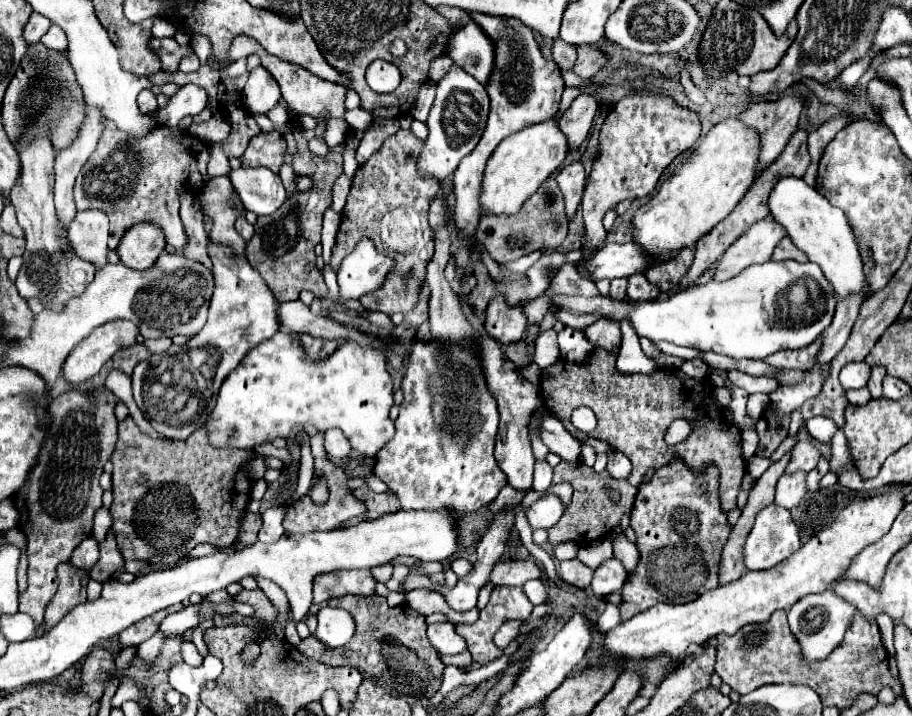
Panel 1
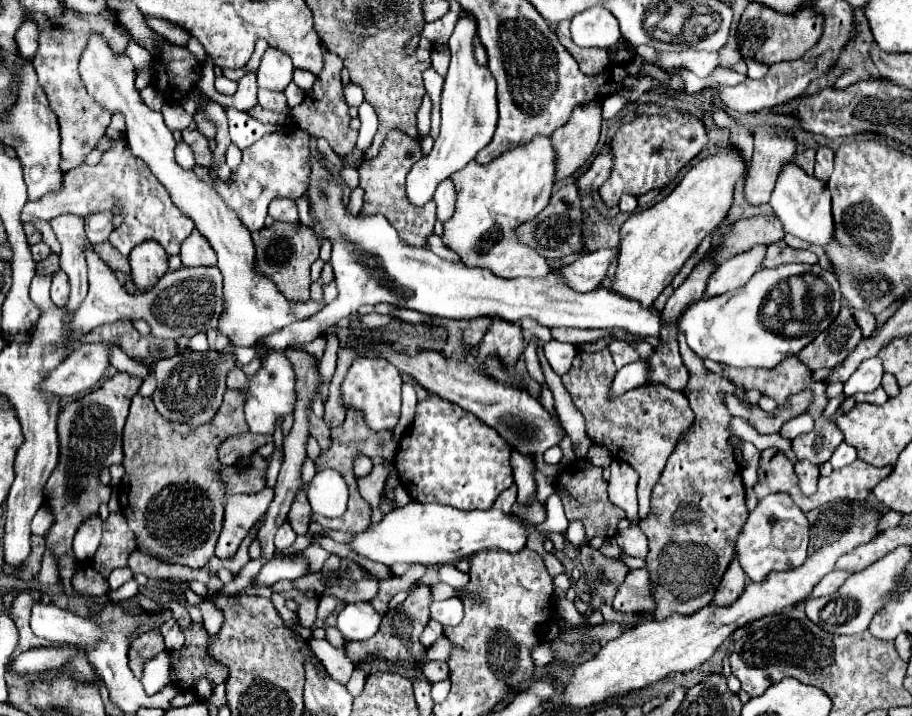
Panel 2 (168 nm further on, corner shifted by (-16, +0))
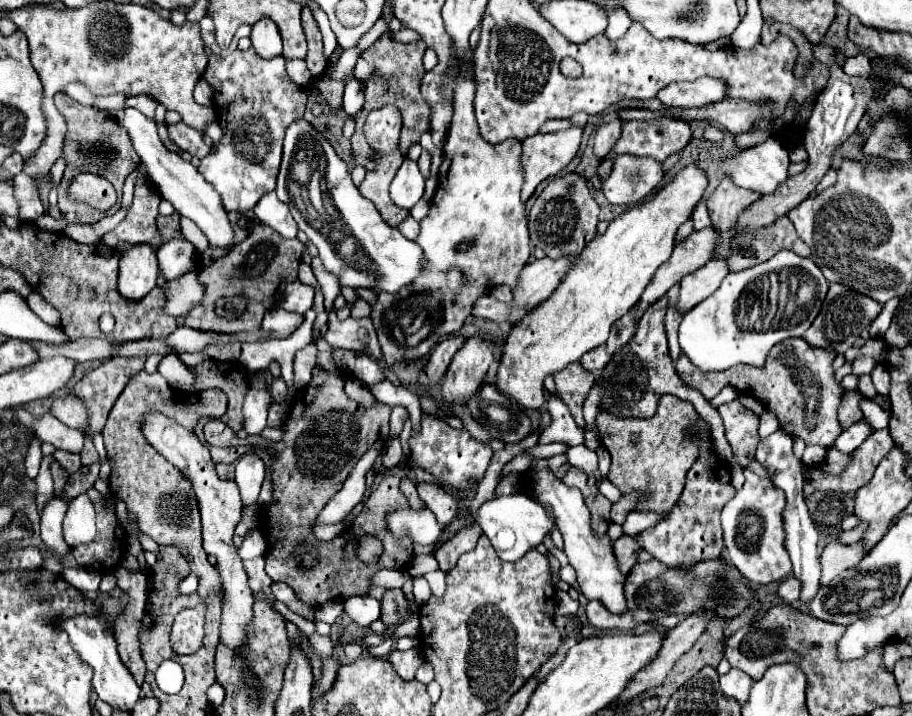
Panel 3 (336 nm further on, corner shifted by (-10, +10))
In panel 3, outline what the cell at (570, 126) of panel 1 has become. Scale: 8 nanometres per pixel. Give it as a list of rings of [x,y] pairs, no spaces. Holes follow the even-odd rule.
[[[568,128],[554,134],[534,134],[522,140],[522,202],[548,176],[556,176],[576,156],[582,140],[582,128]]]

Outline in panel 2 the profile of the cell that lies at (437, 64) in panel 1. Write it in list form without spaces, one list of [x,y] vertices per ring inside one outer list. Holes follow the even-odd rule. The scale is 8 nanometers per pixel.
[[[434,46],[434,52],[432,52],[432,66],[434,66],[434,70],[440,76],[446,76],[448,64],[450,64],[450,48],[448,46]]]

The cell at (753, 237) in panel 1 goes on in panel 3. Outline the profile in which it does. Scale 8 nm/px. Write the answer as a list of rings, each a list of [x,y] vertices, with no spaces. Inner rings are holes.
[[[710,260],[702,268],[694,270],[686,278],[682,278],[682,282],[680,282],[680,294],[678,294],[678,302],[676,302],[678,312],[682,312],[682,314],[688,312],[698,302],[702,302],[712,292],[716,292],[716,288],[720,286],[720,282],[724,280],[726,274],[728,274],[726,262],[722,262],[722,260],[720,262],[718,260]]]

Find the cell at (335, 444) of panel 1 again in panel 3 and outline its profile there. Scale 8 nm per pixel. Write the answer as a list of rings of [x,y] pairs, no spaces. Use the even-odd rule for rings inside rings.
[[[370,448],[360,458],[360,462],[354,466],[354,470],[350,472],[348,480],[344,482],[342,490],[328,502],[328,506],[320,512],[320,516],[316,518],[316,522],[340,522],[348,512],[352,512],[352,508],[362,502],[362,494],[364,494],[364,476],[366,472],[374,466],[376,458],[378,458],[380,450]]]

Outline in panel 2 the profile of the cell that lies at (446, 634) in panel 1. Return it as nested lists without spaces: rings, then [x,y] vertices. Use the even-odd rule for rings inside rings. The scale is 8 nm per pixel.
[[[448,598],[444,602],[434,602],[430,606],[430,616],[444,626],[456,626],[462,620],[462,600]]]

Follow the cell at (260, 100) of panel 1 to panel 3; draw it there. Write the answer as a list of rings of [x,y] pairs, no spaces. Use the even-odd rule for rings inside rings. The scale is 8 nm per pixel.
[[[260,18],[252,26],[250,40],[252,40],[256,54],[262,58],[274,58],[274,56],[282,54],[282,38],[280,38],[278,26],[274,26],[274,22],[270,22],[270,18]]]

